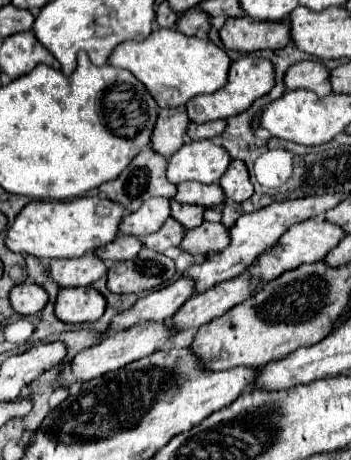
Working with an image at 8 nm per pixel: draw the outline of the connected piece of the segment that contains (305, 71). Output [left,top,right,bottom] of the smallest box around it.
[285,61,333,97]

